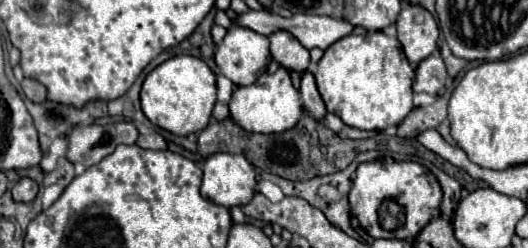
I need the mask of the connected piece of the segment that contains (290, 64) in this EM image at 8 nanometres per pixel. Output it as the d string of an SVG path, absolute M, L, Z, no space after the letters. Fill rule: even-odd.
M275 31L269 35L271 55L287 71L303 73L309 67L309 51L287 31Z

